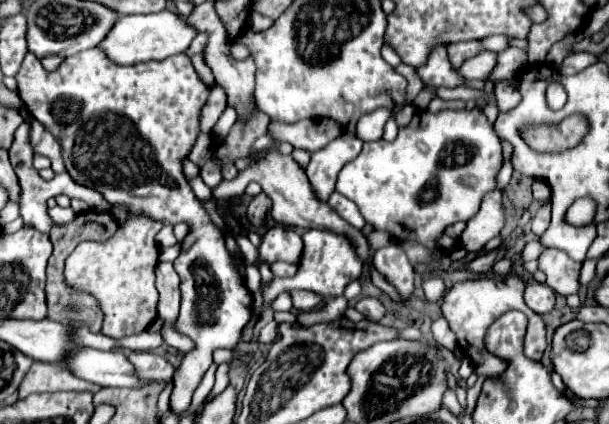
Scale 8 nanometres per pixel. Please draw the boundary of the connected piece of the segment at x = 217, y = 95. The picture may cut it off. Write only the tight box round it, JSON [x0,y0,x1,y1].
[202,85,227,117]

